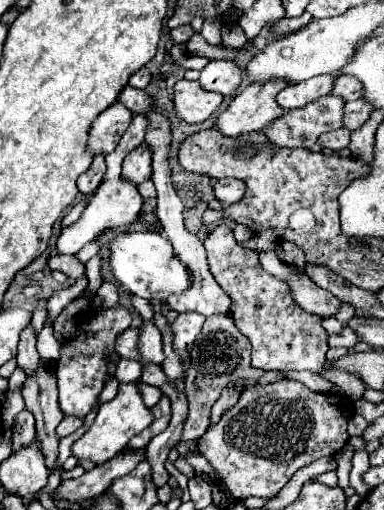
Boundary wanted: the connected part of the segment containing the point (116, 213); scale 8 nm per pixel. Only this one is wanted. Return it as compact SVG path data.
M134 115L132 123L130 123L128 131L122 135L118 147L116 147L112 153L106 155L106 165L108 165L108 169L106 169L106 173L104 173L104 179L102 179L98 191L92 195L86 211L82 213L82 217L80 217L74 225L66 227L66 229L62 231L62 235L58 237L58 241L56 241L58 253L76 255L86 243L94 241L98 235L102 235L102 233L106 233L106 231L110 231L110 229L118 229L118 227L124 227L124 225L136 221L138 211L140 211L140 207L142 207L142 197L140 197L140 193L138 193L136 187L132 187L128 181L124 181L124 179L120 177L120 171L122 171L122 161L124 161L124 157L144 141L144 131L146 131L146 119L144 119L142 115Z

